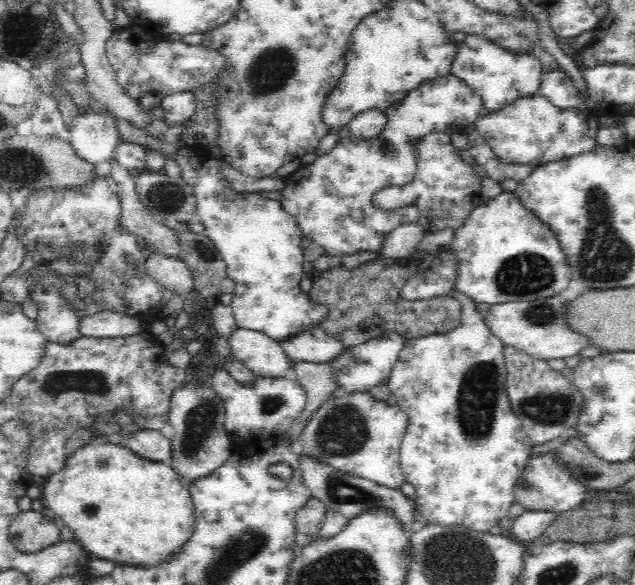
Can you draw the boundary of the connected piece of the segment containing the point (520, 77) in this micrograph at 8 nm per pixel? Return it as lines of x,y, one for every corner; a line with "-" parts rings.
467,35
463,42
459,44
459,54
457,58
453,60
451,66
451,74
461,78
467,83
467,86
471,87
471,90
477,92
483,98
483,110
481,110
481,116
483,113
492,110
499,110
508,104
513,104
516,100
523,97
531,96
533,93
537,93
543,74
543,65
541,60
535,57
532,52
525,53
525,51
513,52
509,49
503,49
501,45
497,45
495,41
487,39
483,35

